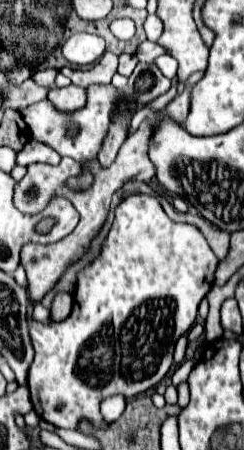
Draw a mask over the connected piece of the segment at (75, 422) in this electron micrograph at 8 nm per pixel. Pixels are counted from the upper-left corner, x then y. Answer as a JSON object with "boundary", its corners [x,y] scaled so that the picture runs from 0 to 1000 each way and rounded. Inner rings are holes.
{"boundary":[[[541,431],[541,436],[525,436],[508,449],[484,453],[467,476],[475,476],[467,480],[467,498],[459,498],[459,511],[451,511],[451,520],[434,529],[434,542],[426,542],[410,569],[361,596],[344,596],[320,609],[320,640],[311,640],[311,653],[303,653],[295,698],[270,711],[254,711],[254,716],[213,716],[213,720],[131,716],[123,720],[123,756],[131,756],[131,769],[139,769],[139,800],[131,800],[123,818],[115,818],[115,862],[123,862],[123,876],[131,876],[131,898],[139,898],[148,920],[172,933],[221,942],[230,951],[320,956],[328,938],[361,933],[385,956],[434,956],[443,938],[410,920],[410,893],[426,884],[467,880],[467,876],[508,876],[516,884],[549,884],[574,871],[598,871],[623,858],[639,858],[680,836],[680,827],[697,822],[713,764],[754,738],[770,738],[787,729],[787,720],[803,711],[803,698],[811,698],[811,676],[828,671],[828,662],[877,636],[877,609],[885,609],[885,596],[902,587],[902,578],[869,560],[869,551],[852,547],[852,538],[820,520],[820,511],[803,502],[787,502],[787,498],[721,498],[721,493],[705,493],[680,480],[680,471],[664,467],[656,449],[631,436],[615,436],[615,431]]]}

